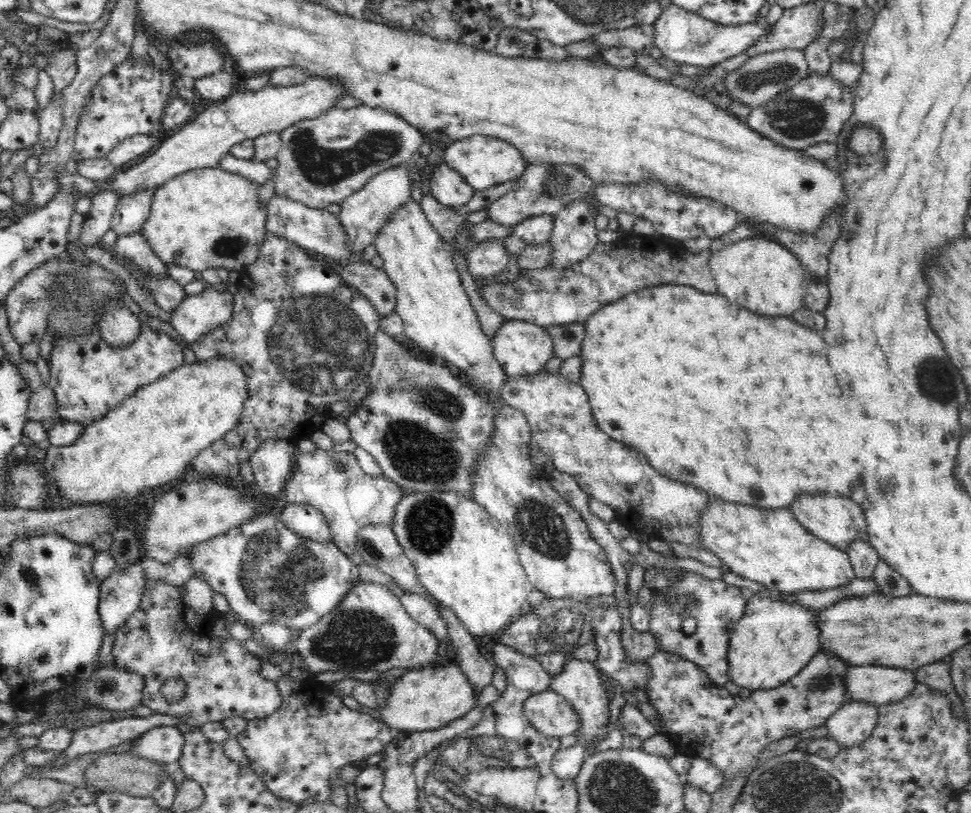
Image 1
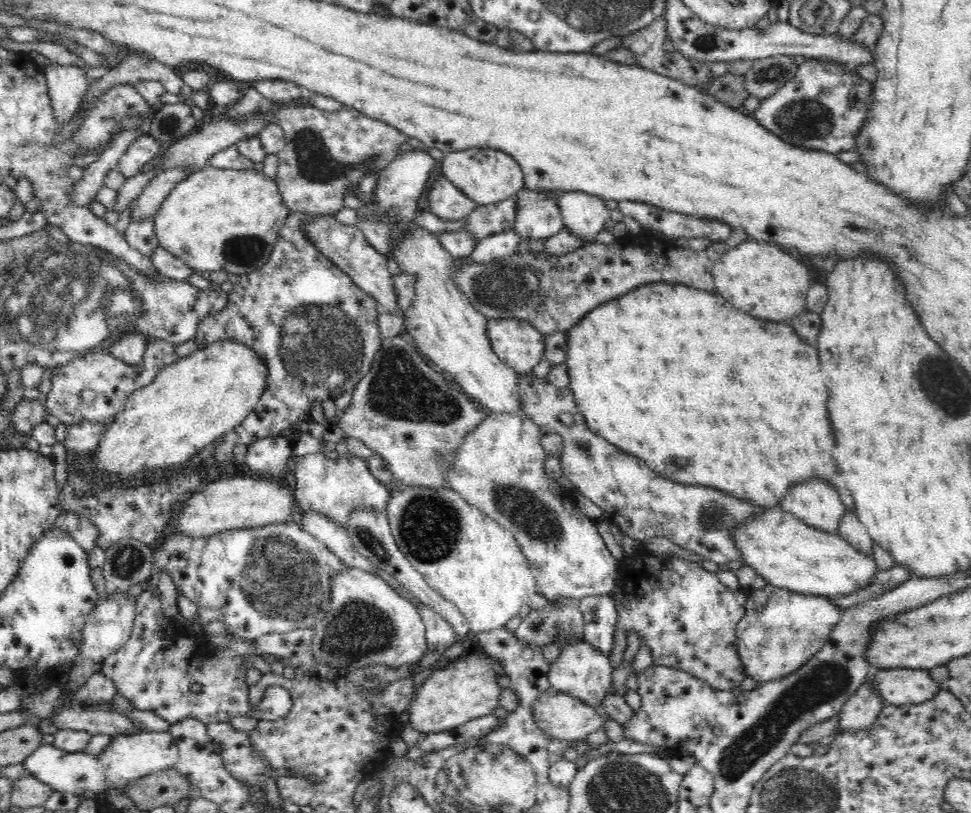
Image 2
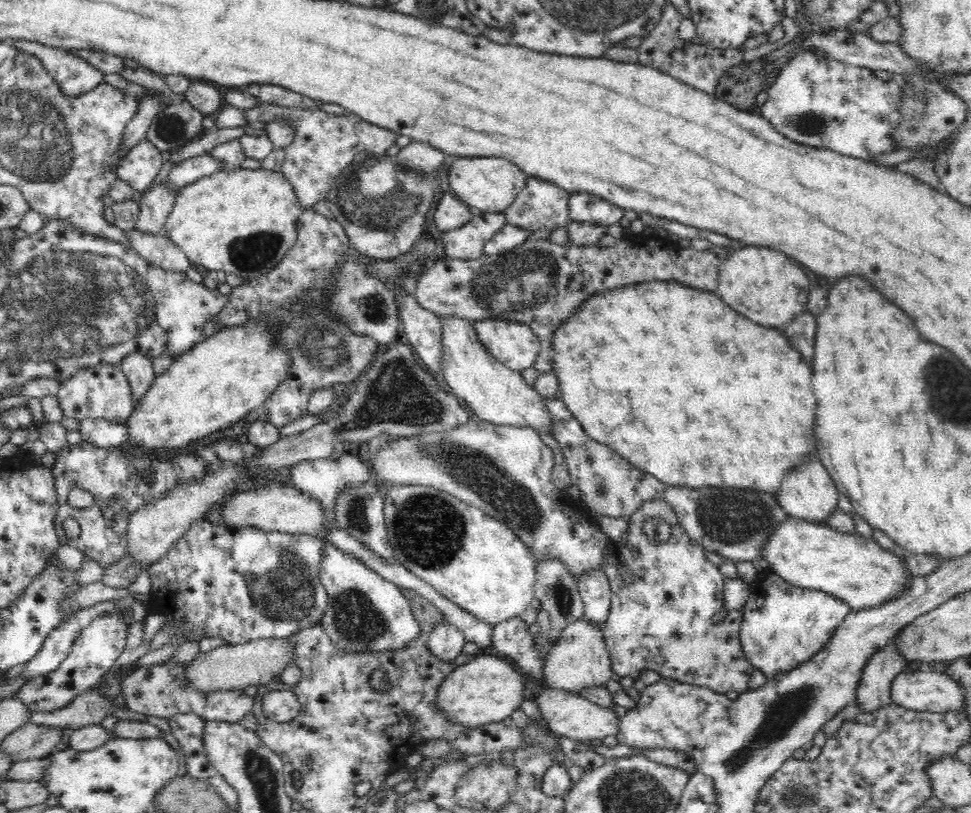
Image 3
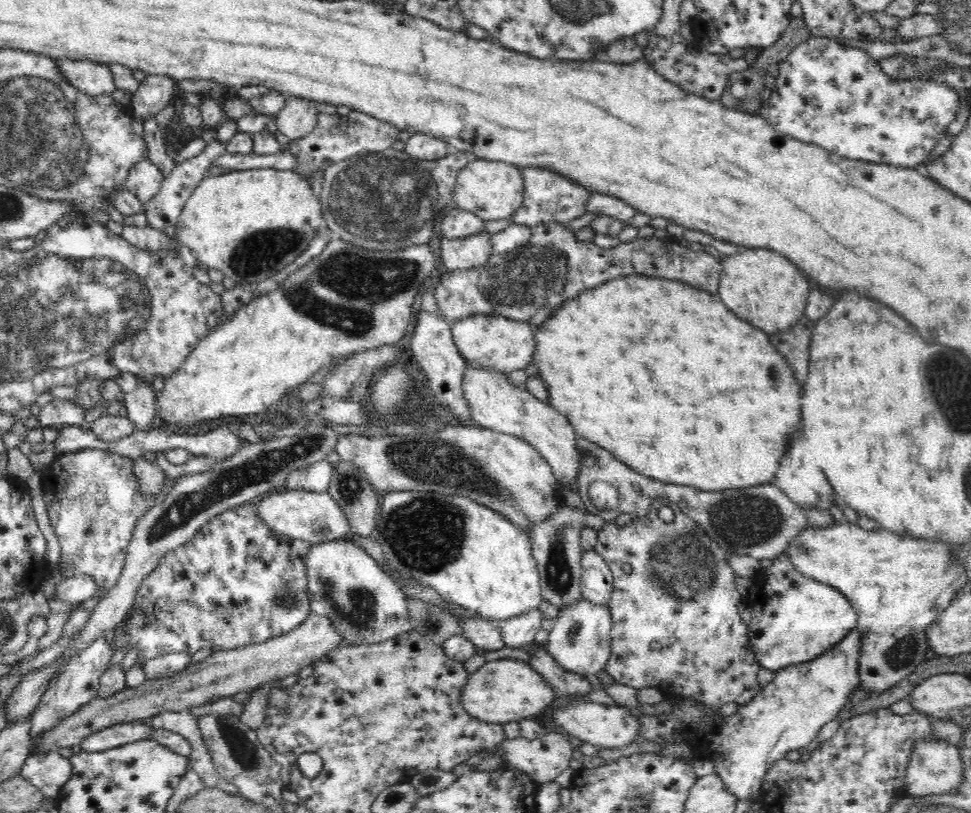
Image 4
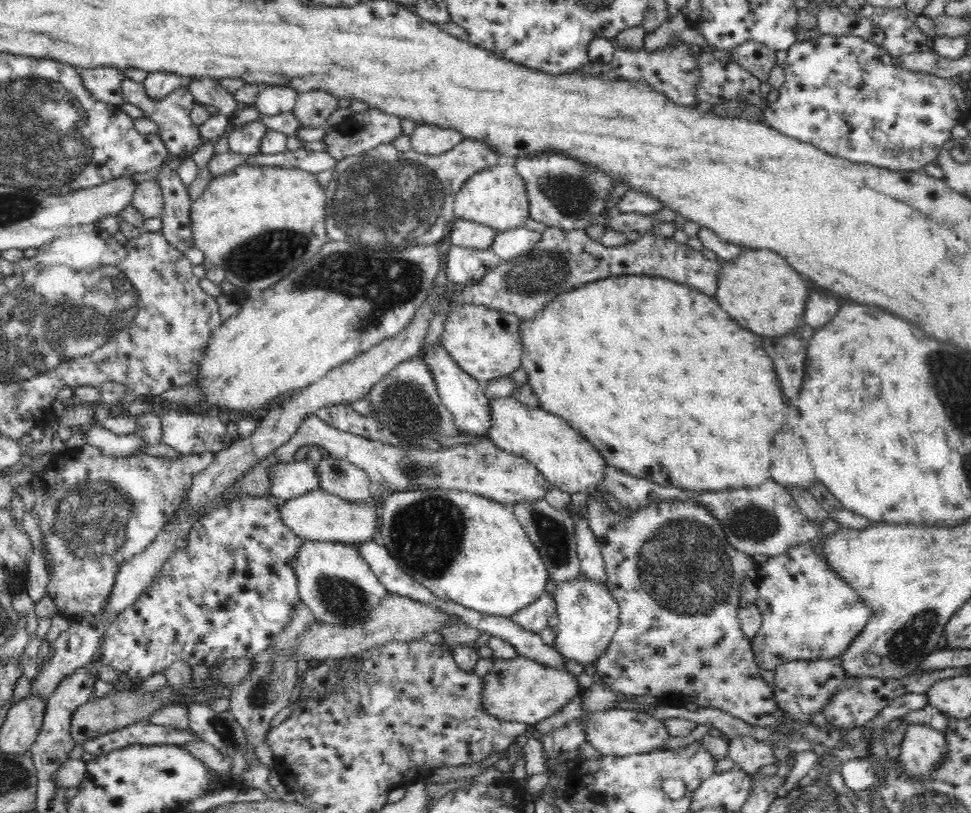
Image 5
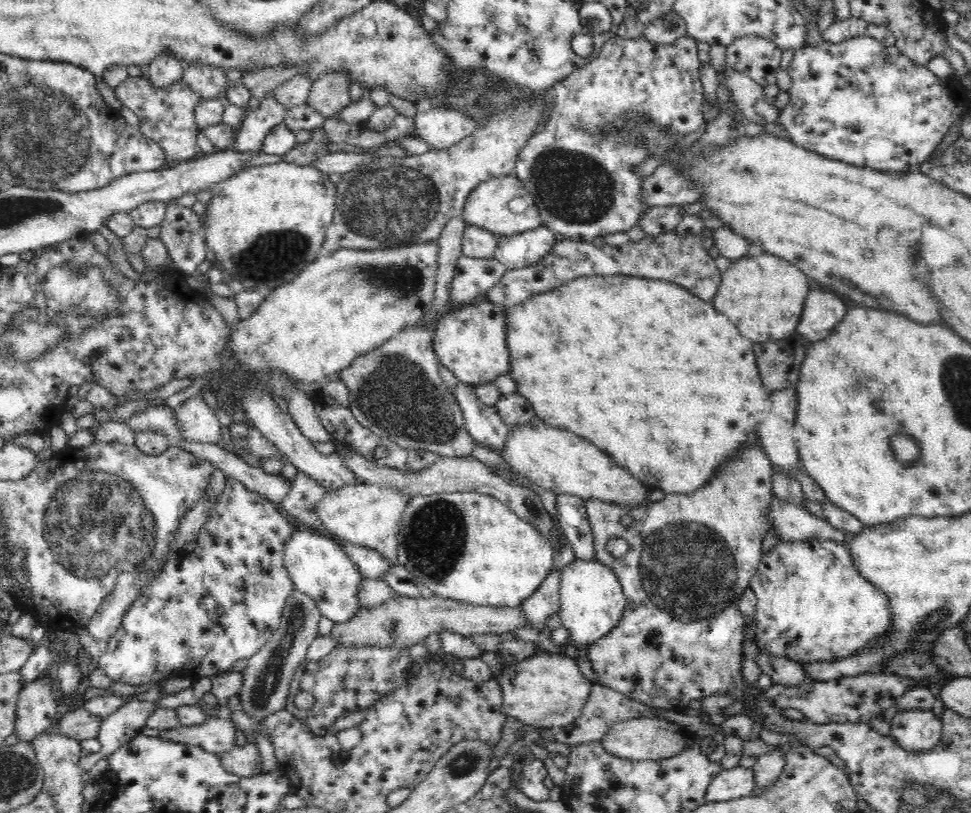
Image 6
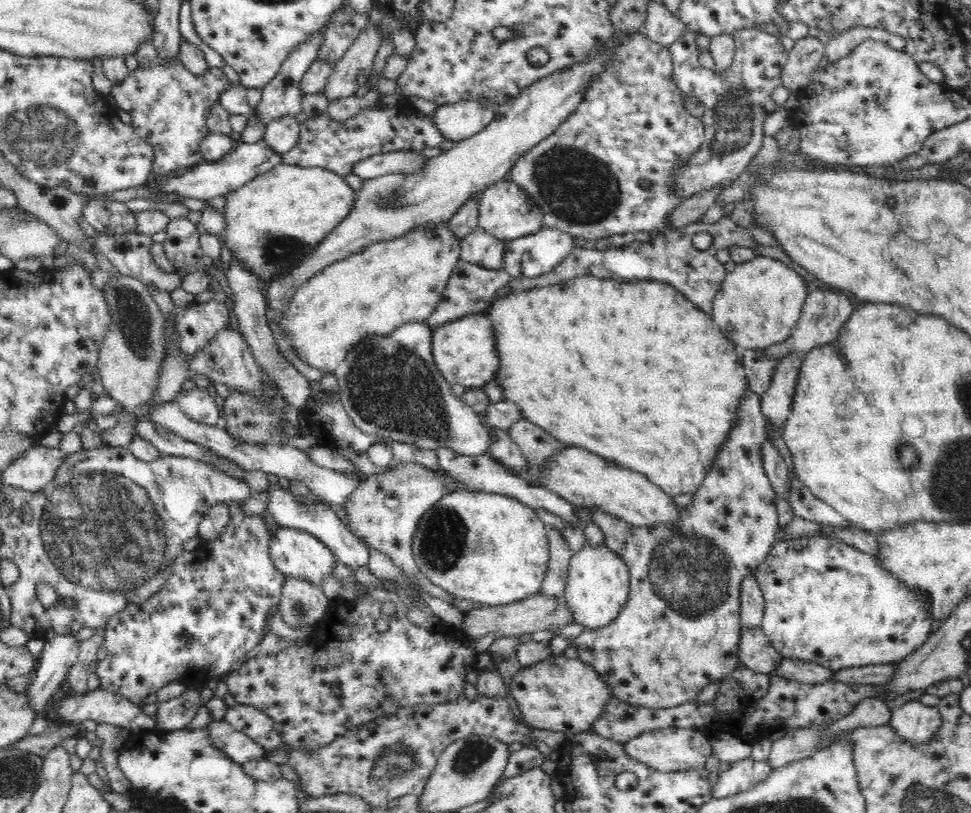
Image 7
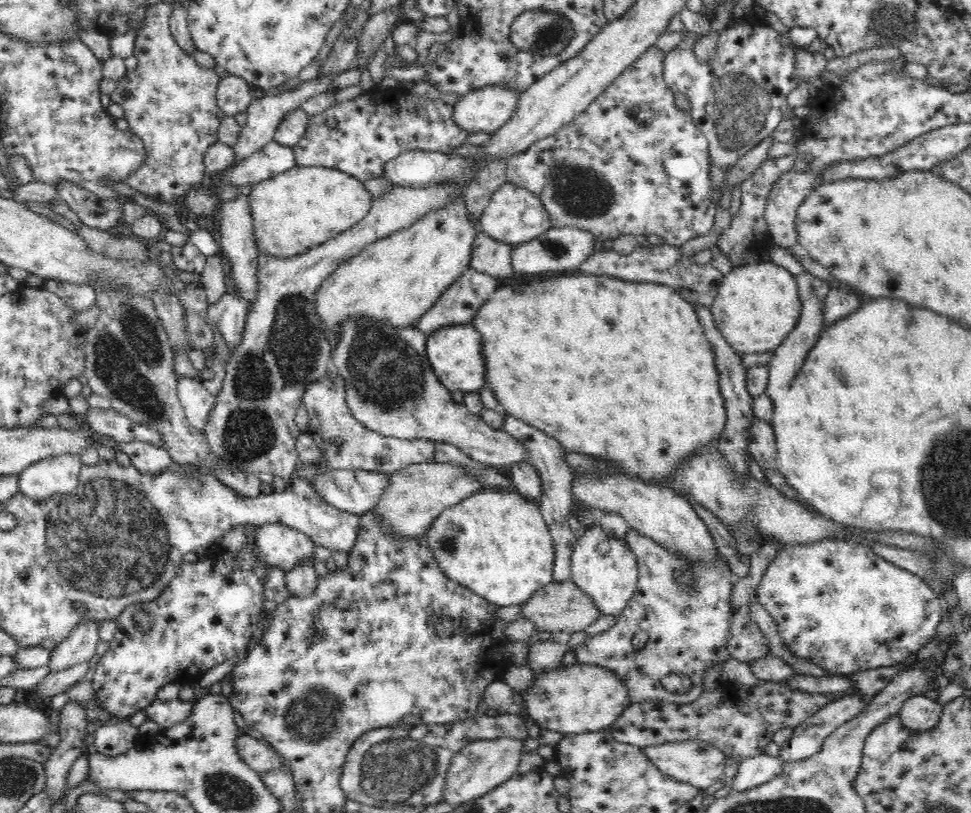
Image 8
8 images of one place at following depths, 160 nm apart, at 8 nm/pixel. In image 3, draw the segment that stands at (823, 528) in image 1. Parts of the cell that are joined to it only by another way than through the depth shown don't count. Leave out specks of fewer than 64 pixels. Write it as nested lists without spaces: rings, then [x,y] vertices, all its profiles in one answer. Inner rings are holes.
[[[812,462],[808,466],[802,466],[790,472],[782,484],[782,490],[776,494],[776,497],[788,517],[824,524],[833,511],[838,509],[840,495],[828,470],[820,462]]]

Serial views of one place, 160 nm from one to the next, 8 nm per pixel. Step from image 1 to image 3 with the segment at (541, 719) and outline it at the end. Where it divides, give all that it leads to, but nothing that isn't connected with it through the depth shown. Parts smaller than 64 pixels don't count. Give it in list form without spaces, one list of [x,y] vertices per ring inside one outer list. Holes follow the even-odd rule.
[[[546,689],[538,698],[534,698],[534,701],[538,703],[542,720],[547,729],[554,735],[575,741],[590,742],[595,738],[603,739],[617,734],[620,712],[600,707],[580,695],[564,690]]]

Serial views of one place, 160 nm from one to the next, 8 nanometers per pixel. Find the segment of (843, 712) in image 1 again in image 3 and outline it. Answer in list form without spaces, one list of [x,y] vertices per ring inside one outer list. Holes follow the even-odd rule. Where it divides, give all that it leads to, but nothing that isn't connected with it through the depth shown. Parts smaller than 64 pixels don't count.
[[[893,641],[868,660],[854,702],[857,703],[859,714],[871,714],[893,703],[891,701],[892,679],[900,671],[905,670],[907,665],[908,662],[899,655]]]

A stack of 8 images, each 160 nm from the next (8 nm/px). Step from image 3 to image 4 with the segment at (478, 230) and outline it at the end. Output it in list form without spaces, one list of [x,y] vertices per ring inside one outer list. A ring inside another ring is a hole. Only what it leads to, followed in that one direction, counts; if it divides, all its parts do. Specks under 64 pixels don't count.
[[[488,230],[466,235],[465,237],[448,238],[442,236],[440,256],[447,271],[474,268],[484,264],[492,254],[491,238]]]

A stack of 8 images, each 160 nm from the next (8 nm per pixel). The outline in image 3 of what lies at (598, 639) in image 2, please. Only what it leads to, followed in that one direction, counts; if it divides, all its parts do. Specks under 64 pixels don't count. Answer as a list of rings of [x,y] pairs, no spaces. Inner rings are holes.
[[[602,571],[586,572],[578,580],[583,600],[583,618],[596,628],[604,630],[611,608],[611,590],[608,579]]]

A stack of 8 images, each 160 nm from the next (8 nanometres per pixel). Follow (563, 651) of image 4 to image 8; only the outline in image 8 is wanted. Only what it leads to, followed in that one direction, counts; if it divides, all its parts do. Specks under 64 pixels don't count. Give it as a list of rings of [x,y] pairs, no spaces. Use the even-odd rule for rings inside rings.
[[[593,525],[590,530],[583,530],[578,536],[579,539],[571,557],[571,581],[580,592],[590,598],[599,616],[620,616],[635,593],[638,561],[628,551],[624,538],[610,537],[600,526]],[[604,540],[607,540],[610,546],[610,551],[605,555],[600,554],[597,547]]]

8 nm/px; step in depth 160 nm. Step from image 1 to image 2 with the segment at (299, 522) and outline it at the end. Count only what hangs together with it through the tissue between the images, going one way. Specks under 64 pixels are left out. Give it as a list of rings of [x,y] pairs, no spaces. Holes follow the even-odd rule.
[[[304,511],[300,518],[300,526],[304,532],[311,534],[316,540],[325,544],[329,550],[338,556],[348,567],[374,573],[378,571],[372,567],[364,557],[356,551],[346,528],[336,524],[331,518],[316,511]]]

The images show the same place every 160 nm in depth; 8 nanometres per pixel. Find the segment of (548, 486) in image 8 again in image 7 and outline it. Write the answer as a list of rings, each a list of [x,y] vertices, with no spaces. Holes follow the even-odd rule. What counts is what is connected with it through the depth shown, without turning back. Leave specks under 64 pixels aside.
[[[526,419],[516,422],[507,432],[518,444],[526,460],[537,467],[546,464],[550,455],[563,447],[558,439]],[[546,527],[549,540],[549,564],[539,593],[546,598],[562,600],[565,595],[567,572],[574,552],[570,550],[562,533]]]

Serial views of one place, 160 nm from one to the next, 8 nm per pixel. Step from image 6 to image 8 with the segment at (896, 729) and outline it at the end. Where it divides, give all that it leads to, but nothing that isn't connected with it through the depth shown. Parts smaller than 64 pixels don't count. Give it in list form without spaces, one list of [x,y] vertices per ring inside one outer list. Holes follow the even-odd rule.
[[[919,695],[904,702],[898,715],[908,730],[926,732],[938,724],[942,713],[941,704],[925,695]]]

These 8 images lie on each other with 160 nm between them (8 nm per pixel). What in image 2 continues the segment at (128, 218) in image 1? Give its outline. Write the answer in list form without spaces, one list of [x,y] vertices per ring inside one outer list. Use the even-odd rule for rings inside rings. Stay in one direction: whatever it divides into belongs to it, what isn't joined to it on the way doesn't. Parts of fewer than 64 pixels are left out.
[[[174,168],[166,172],[161,172],[152,177],[142,192],[133,200],[130,208],[130,223],[154,219],[162,201],[168,196],[171,188],[174,188],[178,181],[188,176],[192,172],[185,172]]]

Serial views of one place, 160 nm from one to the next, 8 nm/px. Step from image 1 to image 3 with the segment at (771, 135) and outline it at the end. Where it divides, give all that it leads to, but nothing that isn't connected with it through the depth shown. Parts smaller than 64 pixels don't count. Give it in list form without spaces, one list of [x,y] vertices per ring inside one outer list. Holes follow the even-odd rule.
[[[794,51],[789,61],[782,65],[776,82],[768,88],[768,99],[761,106],[761,115],[780,134],[794,142],[827,148],[844,156],[872,160],[896,150],[890,138],[899,117],[901,88],[902,83],[898,79],[880,81],[868,68],[846,65],[817,51]]]

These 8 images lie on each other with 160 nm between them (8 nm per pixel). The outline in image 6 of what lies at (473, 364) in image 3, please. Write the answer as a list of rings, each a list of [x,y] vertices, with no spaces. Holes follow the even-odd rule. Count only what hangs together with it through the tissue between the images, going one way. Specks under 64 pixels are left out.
[[[535,419],[510,425],[500,455],[515,473],[526,476],[538,487],[553,491],[556,495],[578,496],[584,501],[596,498],[630,507],[648,504],[645,498],[650,492],[648,486],[635,480],[625,468],[617,466],[610,456],[589,440],[546,421]]]

